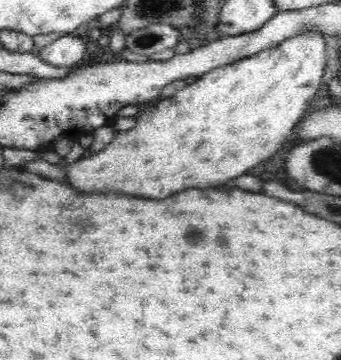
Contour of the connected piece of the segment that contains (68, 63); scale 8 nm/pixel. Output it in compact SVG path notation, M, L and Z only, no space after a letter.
M61 35L53 43L50 43L40 51L40 59L58 68L70 68L80 63L86 56L86 37Z

